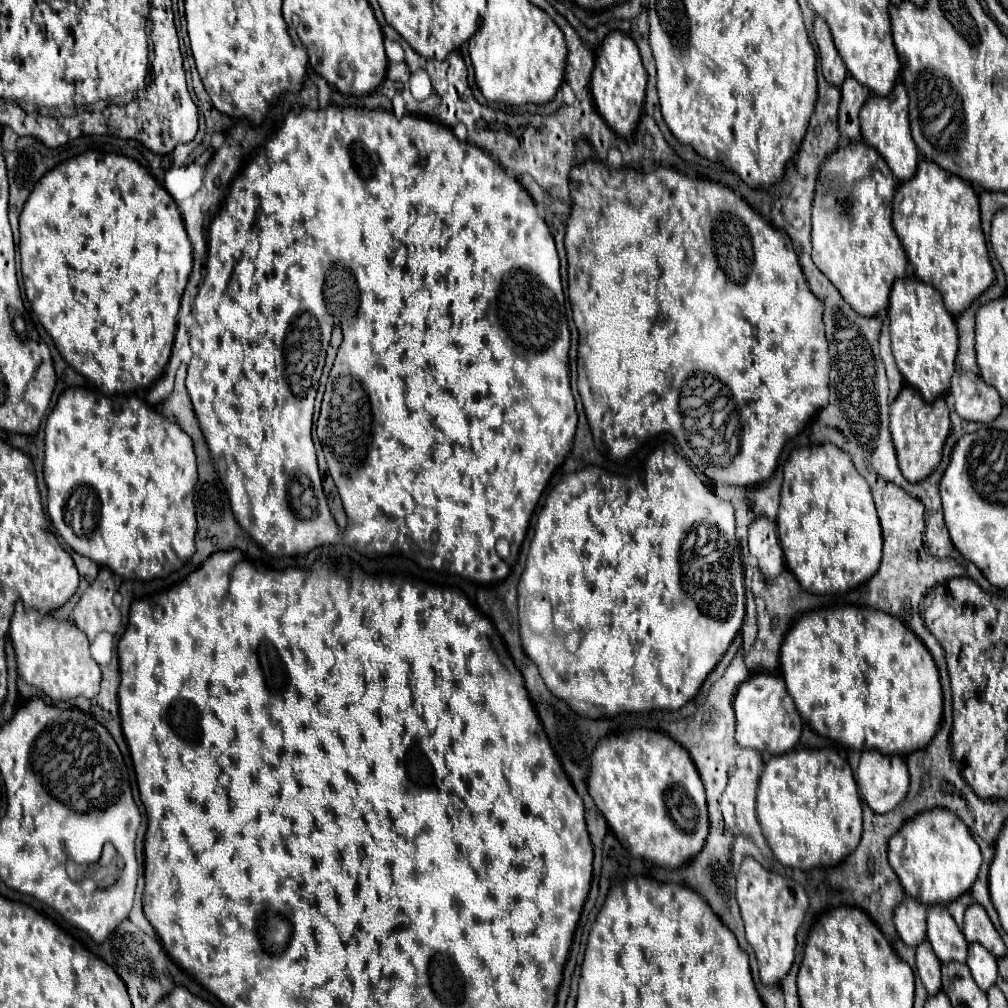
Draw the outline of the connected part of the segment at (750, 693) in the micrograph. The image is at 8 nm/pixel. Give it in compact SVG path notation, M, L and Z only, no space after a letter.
M752 674L744 680L734 698L736 740L744 748L768 752L772 756L792 750L802 732L802 718L786 692L786 684L776 674Z

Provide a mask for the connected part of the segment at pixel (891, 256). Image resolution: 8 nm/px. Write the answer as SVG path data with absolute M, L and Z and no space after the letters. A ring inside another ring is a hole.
M864 142L838 146L820 166L812 202L812 258L860 316L876 316L888 306L896 278L906 276L906 252L892 228L894 174L884 158Z

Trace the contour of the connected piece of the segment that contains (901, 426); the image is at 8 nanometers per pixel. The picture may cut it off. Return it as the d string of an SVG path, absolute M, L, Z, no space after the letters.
M906 384L900 390L898 398L890 404L890 436L896 448L898 466L910 482L924 480L938 466L938 462L942 460L942 448L948 434L950 412L944 396L936 398L934 402L924 402L924 398L920 398L920 392L914 386Z

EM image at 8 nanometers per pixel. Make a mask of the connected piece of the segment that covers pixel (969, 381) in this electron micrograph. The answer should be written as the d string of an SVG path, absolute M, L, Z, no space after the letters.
M958 368L952 376L950 396L954 400L954 410L960 418L970 422L988 424L998 418L1002 410L1002 400L998 392L988 386L978 374Z

